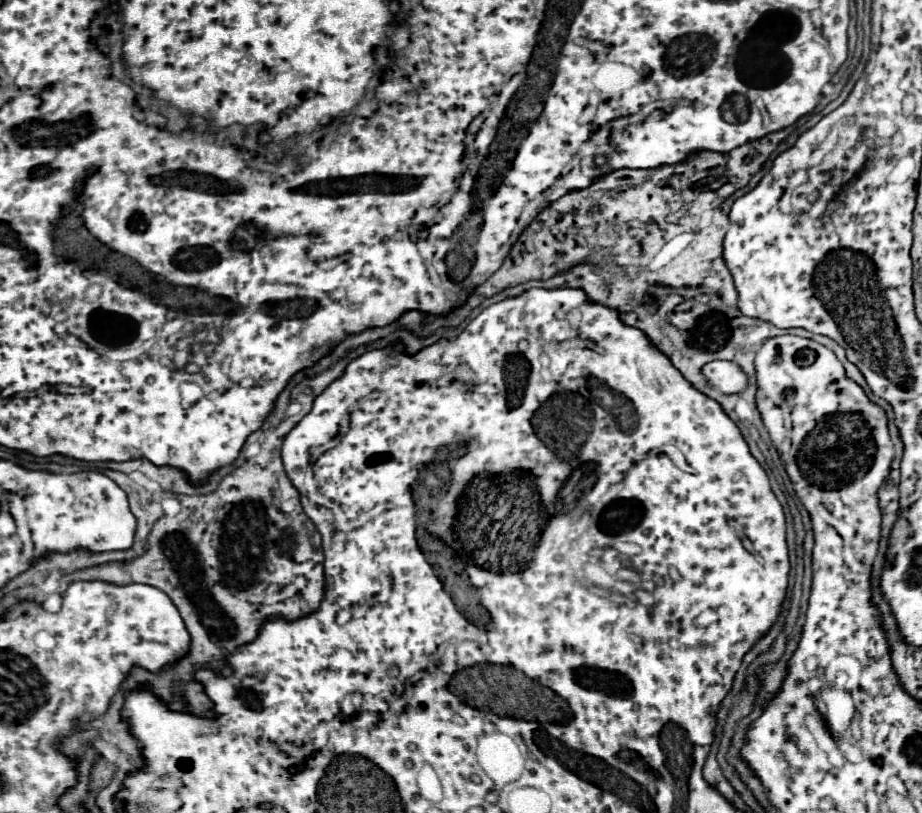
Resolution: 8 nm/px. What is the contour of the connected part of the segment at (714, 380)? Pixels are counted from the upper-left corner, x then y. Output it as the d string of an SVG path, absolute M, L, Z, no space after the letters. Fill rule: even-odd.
M717 360L717 362L709 362L703 368L705 378L709 380L711 386L721 388L721 392L731 394L731 392L741 392L745 388L745 376L741 374L741 370L725 360Z

